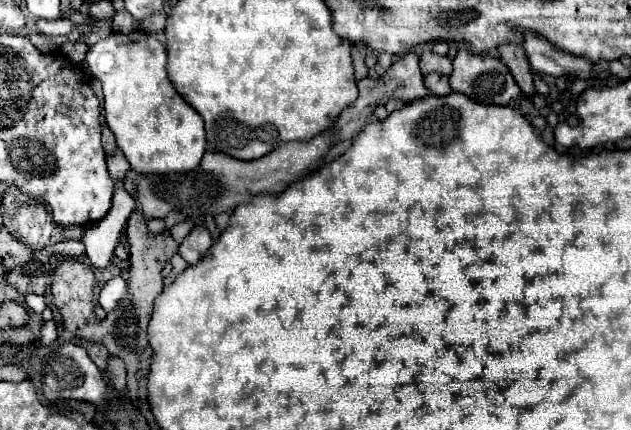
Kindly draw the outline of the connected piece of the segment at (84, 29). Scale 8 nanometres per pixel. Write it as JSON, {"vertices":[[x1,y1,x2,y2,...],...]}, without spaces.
{"vertices":[[61,18,58,20,38,19,36,24,39,32,44,35,68,35,76,28,78,28,82,34,88,34,88,32,90,32,90,26,88,25,75,25]]}

